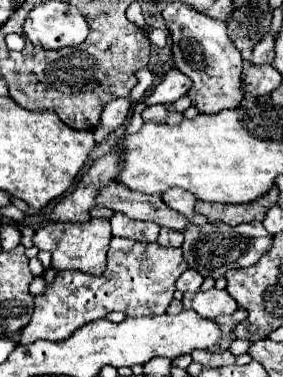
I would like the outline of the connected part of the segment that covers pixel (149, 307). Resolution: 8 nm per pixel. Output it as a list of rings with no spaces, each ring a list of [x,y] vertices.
[[[114,237],[110,241],[108,249],[108,265],[102,275],[86,275],[80,271],[60,271],[56,273],[54,281],[46,283],[44,293],[34,297],[34,313],[32,321],[26,325],[26,329],[20,333],[20,343],[30,345],[38,339],[46,341],[64,341],[68,339],[76,329],[82,325],[102,319],[112,311],[122,311],[128,317],[140,317],[140,315],[162,315],[166,313],[168,305],[172,303],[174,295],[174,283],[176,279],[188,269],[188,263],[184,261],[182,249],[174,247],[162,247],[158,243],[134,243],[134,239],[118,239]]]

